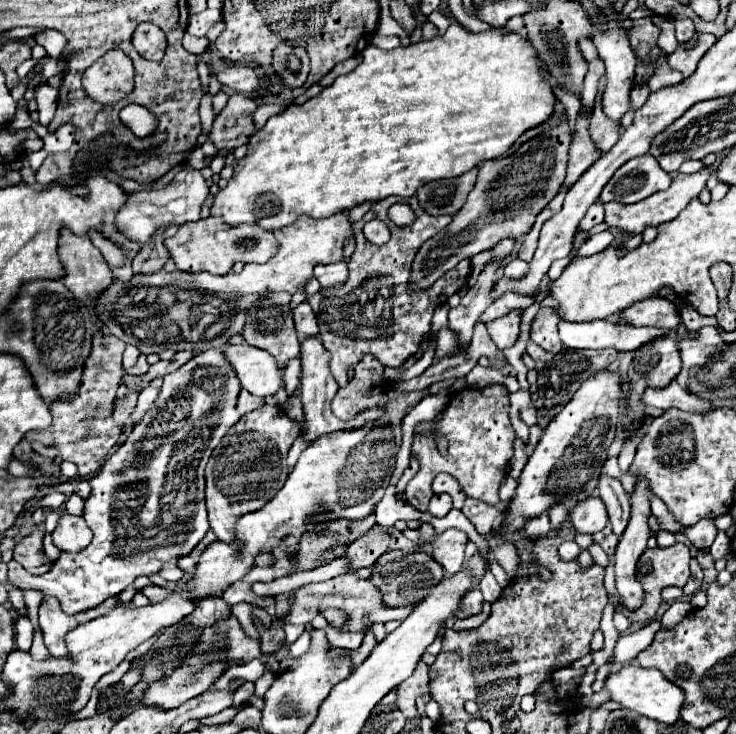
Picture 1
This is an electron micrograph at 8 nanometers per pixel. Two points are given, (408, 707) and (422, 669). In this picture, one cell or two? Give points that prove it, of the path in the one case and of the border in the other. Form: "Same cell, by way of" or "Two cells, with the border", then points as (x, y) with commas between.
Same cell, by way of (414, 688)

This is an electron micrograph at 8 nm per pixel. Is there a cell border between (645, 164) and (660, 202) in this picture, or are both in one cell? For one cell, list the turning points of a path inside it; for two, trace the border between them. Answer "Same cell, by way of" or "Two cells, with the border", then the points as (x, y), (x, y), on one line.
Two cells, with the border (604, 204), (609, 201), (616, 201), (622, 204), (638, 203), (659, 191), (669, 189), (672, 183), (672, 174)

